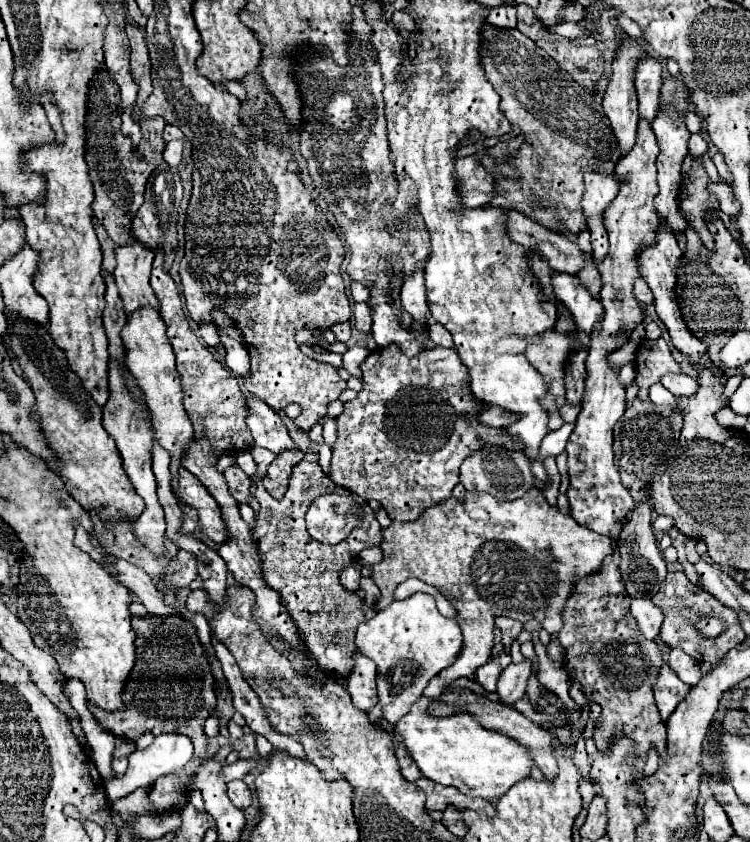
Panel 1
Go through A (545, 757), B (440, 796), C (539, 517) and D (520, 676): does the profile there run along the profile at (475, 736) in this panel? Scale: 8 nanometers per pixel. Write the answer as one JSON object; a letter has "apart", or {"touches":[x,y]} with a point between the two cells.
{"A":{"touches":[484,727]},"B":{"touches":[455,787]},"C":{"touches":[428,696]},"D":"apart"}

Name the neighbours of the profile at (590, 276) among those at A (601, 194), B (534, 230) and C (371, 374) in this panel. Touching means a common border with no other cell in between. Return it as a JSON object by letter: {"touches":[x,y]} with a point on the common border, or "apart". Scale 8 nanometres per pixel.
{"A":{"touches":[592,260]},"B":{"touches":[582,264]},"C":"apart"}

